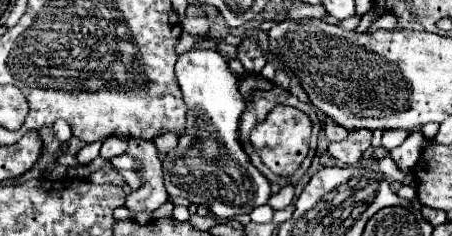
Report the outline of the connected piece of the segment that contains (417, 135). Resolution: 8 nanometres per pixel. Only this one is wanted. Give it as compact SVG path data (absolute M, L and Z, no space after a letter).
M411 132L409 138L401 146L397 146L397 148L391 150L391 158L395 160L395 164L397 164L397 168L401 172L405 172L405 174L413 172L413 166L419 160L419 144L423 140L425 138L423 138L421 132Z

